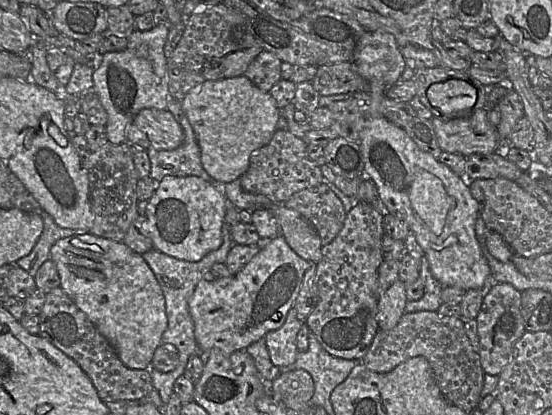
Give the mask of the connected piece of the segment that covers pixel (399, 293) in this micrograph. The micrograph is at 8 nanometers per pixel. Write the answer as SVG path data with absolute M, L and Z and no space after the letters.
M398 279L377 299L377 322L381 330L393 329L406 313L405 307L408 299L405 284Z

